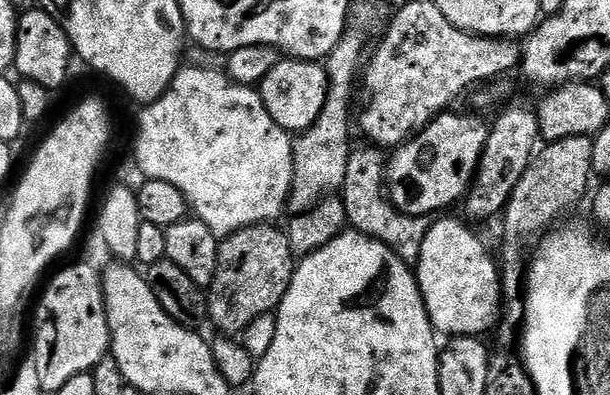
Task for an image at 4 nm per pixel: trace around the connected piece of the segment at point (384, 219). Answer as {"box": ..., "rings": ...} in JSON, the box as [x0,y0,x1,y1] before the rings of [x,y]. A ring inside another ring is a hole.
{"box":[340,145,435,266],"rings":[[[374,145],[353,148],[350,153],[346,179],[340,190],[340,198],[345,207],[347,224],[358,232],[386,245],[408,266],[415,266],[421,257],[422,243],[426,233],[435,223],[433,215],[403,214],[388,200],[387,160],[385,152]]]}

